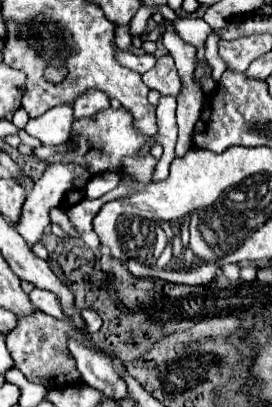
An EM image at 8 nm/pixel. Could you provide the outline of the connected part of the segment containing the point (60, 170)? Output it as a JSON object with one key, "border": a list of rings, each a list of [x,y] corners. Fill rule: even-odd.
{"border":[[[60,162],[60,164],[48,164],[42,178],[34,182],[34,188],[28,192],[28,198],[24,202],[24,212],[20,216],[20,224],[16,224],[16,230],[20,232],[20,236],[24,236],[24,240],[28,240],[28,246],[40,242],[42,238],[42,232],[46,226],[50,226],[50,210],[52,208],[58,208],[66,194],[70,190],[74,190],[76,186],[76,180],[84,180],[84,182],[90,182],[92,180],[92,172],[88,166],[80,166],[80,164],[74,164],[74,162]]]}

